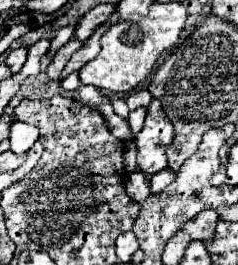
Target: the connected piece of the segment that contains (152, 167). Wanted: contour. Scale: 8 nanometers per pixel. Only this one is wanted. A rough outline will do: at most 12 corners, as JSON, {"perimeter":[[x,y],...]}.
{"perimeter":[[158,99],[148,105],[134,135],[138,169],[154,175],[168,167],[174,127]]}

